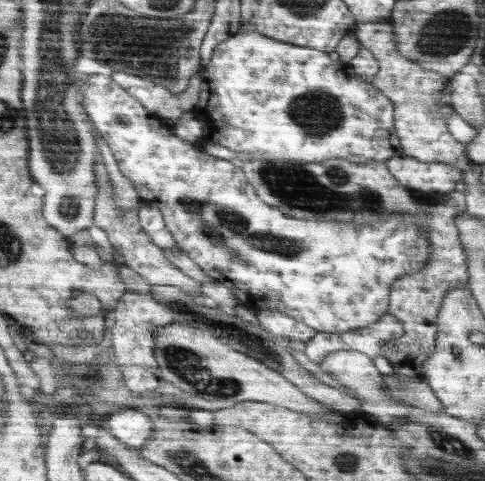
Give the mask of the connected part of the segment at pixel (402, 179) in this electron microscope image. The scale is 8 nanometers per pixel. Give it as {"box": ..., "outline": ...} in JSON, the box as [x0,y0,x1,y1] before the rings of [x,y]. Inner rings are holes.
{"box":[386,156,462,196],"outline":[[[408,156],[390,157],[386,161],[388,171],[406,188],[432,196],[454,191],[456,183],[462,182],[460,168],[429,165]]]}

